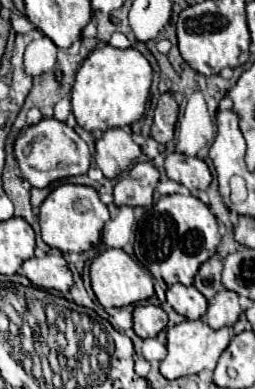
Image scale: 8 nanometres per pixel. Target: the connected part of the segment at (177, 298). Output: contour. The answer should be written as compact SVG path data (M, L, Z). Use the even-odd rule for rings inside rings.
M173 284L167 288L167 302L175 312L183 314L189 320L203 318L207 312L207 300L195 286Z

